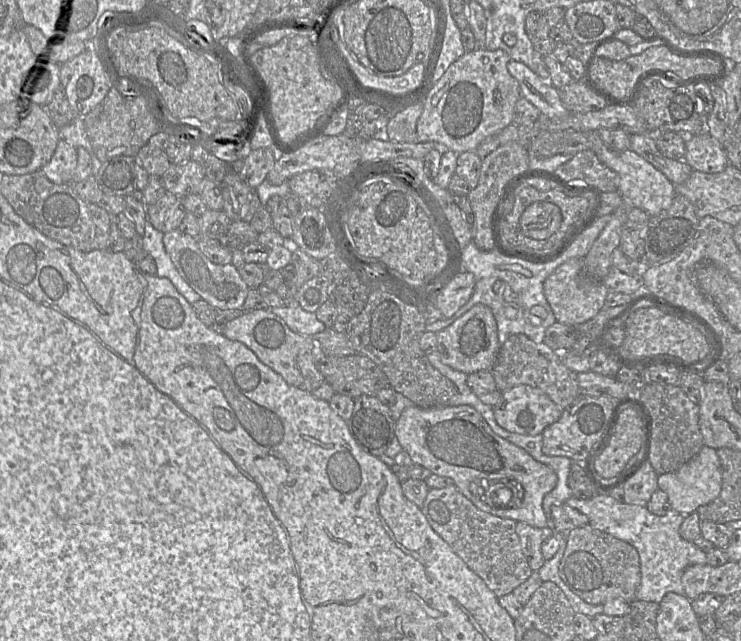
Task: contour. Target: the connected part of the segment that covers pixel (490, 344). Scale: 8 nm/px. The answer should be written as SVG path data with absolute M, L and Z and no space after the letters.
M476 304L451 325L437 334L437 350L441 361L454 370L467 375L482 370L491 370L495 364L500 344L498 327L492 310L485 304Z

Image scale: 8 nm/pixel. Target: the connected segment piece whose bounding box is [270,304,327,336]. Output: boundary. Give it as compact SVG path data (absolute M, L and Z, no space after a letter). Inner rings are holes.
M285 304L281 307L272 307L270 310L283 319L293 332L303 336L314 336L327 328L318 320L315 313L305 311L297 304Z

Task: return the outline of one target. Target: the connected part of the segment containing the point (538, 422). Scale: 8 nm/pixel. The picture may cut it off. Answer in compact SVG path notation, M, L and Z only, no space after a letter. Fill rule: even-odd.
M519 384L501 392L501 399L493 410L502 428L522 435L542 434L563 413L563 408L545 392L527 384Z

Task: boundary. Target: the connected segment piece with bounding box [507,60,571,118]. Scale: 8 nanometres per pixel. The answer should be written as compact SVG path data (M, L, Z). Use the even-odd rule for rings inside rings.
M510 60L508 62L507 69L508 69L508 72L519 82L521 97L526 98L529 102L531 102L534 106L536 106L541 111L544 117L546 118L565 118L571 113L563 105L559 97L559 94L558 94L558 89L551 84L551 76L550 76L550 81L544 81L538 76L537 73L535 73L527 65L525 65L522 62L517 62L515 60Z

